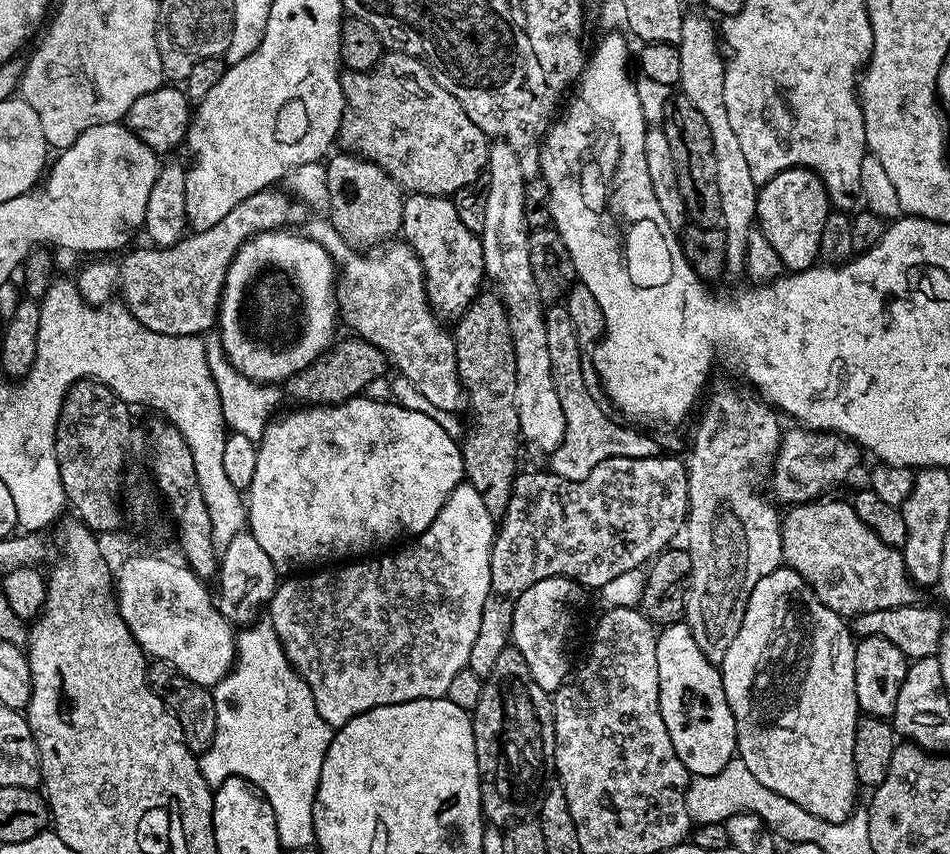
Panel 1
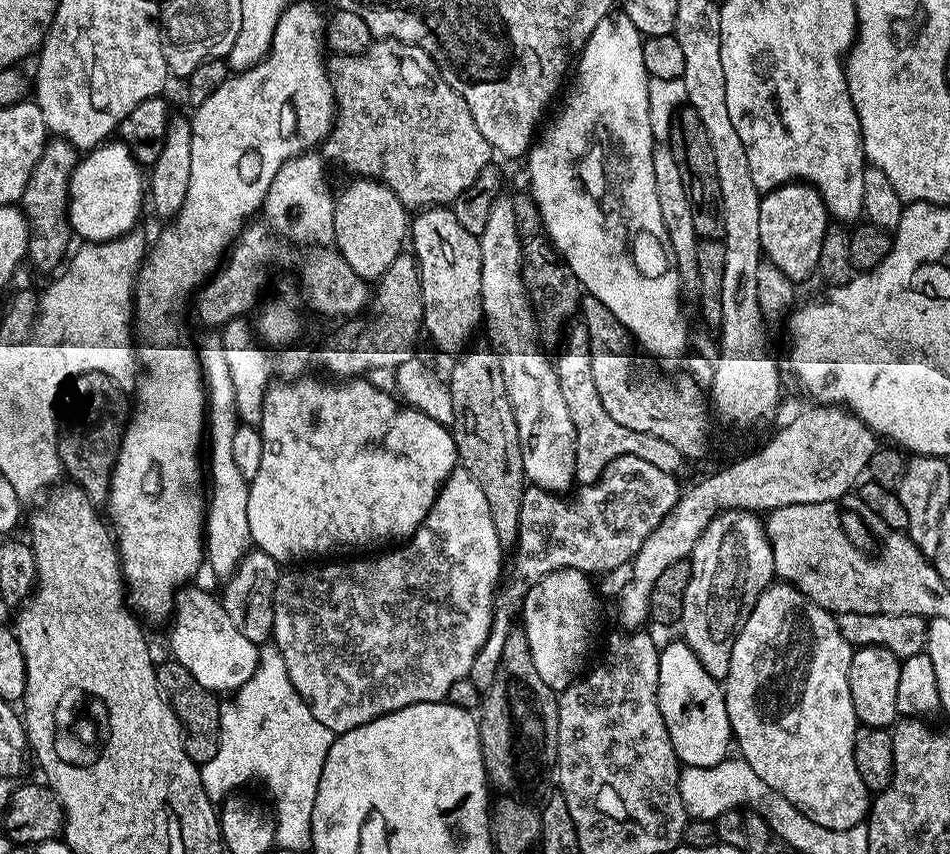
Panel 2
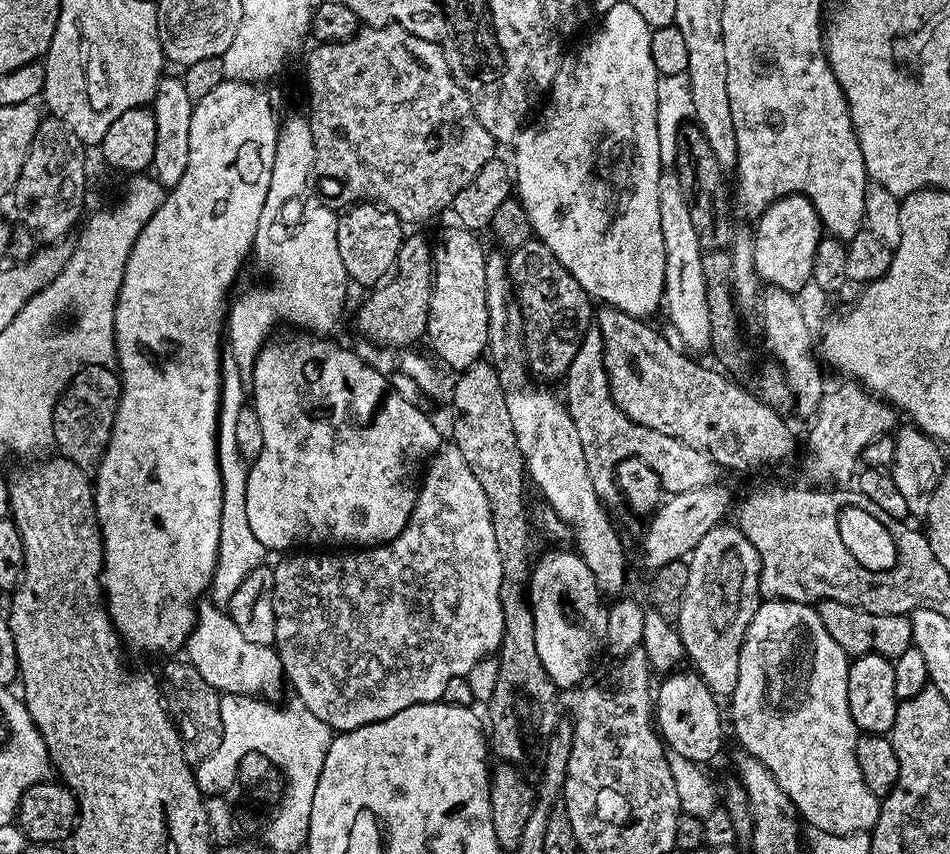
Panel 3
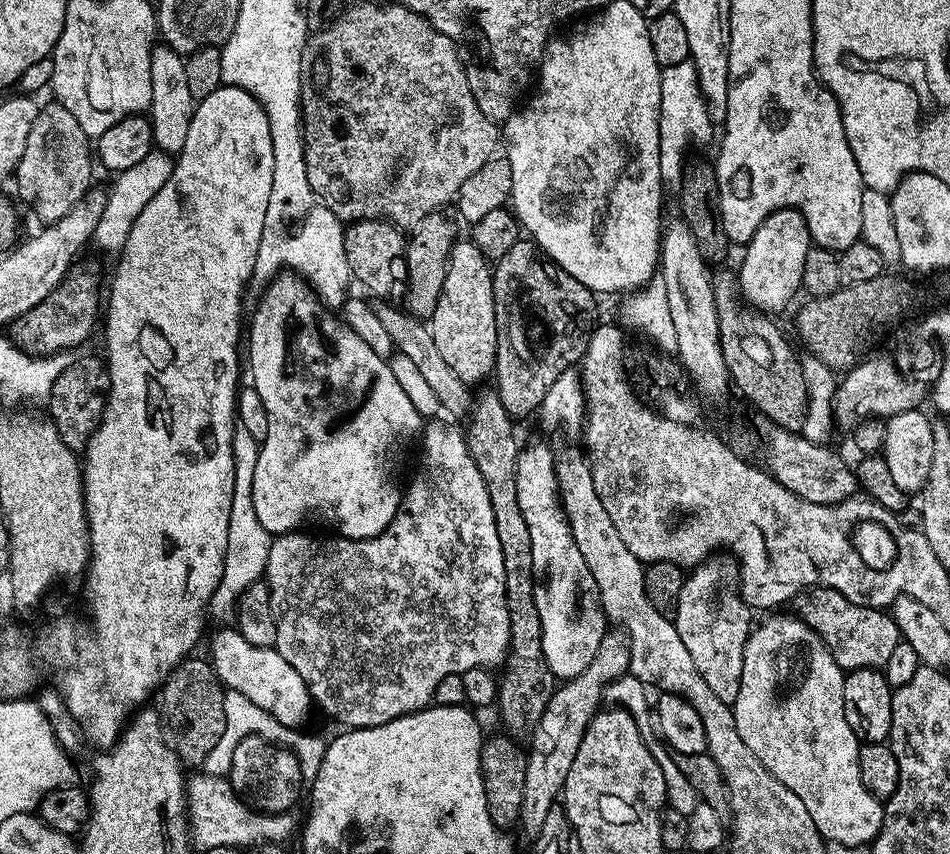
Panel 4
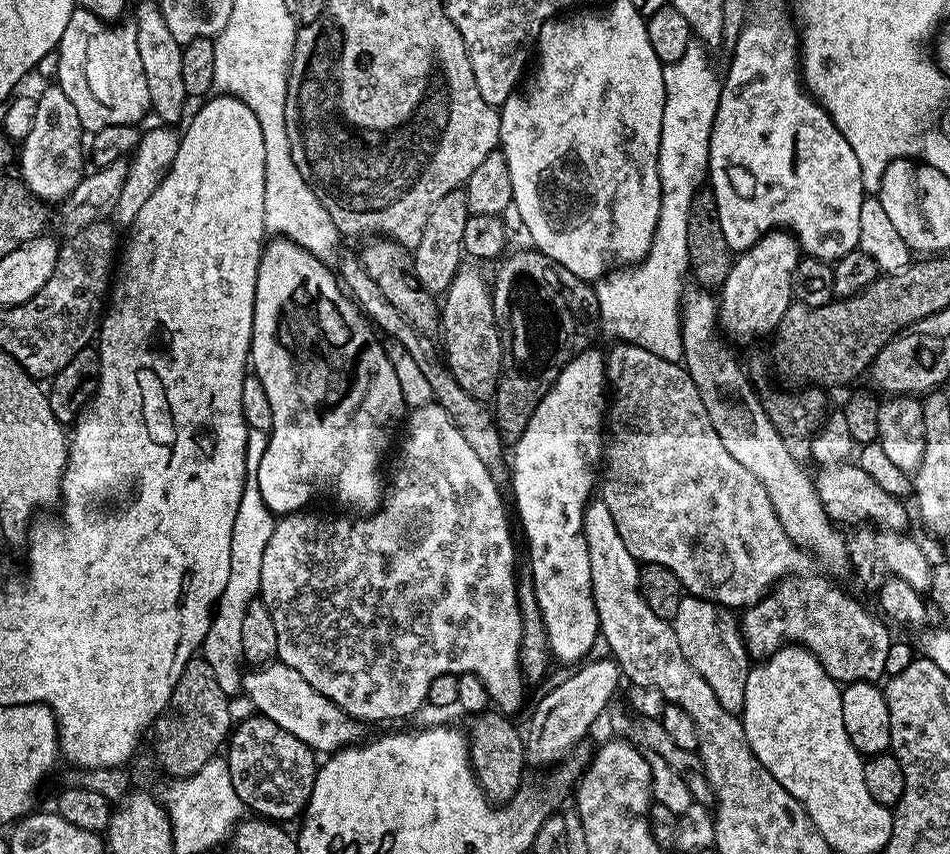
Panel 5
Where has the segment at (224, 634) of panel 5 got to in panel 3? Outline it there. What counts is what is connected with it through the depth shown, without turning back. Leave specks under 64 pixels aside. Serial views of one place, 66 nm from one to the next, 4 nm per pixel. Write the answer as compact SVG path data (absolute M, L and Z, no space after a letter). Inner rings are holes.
M231 354L225 355L220 369L220 427L216 439L216 453L220 459L220 477L224 493L222 494L222 518L218 534L218 558L216 569L212 571L210 585L211 603L226 606L230 598L242 586L246 574L250 570L261 567L265 563L266 550L258 538L254 538L254 530L250 530L250 521L246 515L246 478L249 465L244 455L238 450L238 438L234 438L234 425L238 423L238 410L246 407L246 377L239 372L238 363Z

